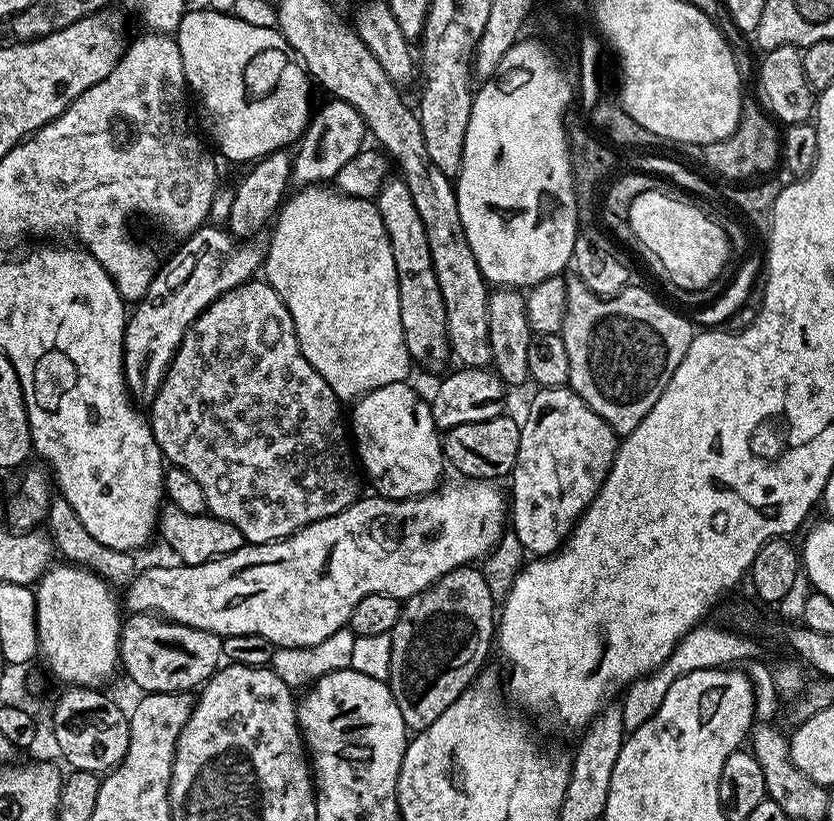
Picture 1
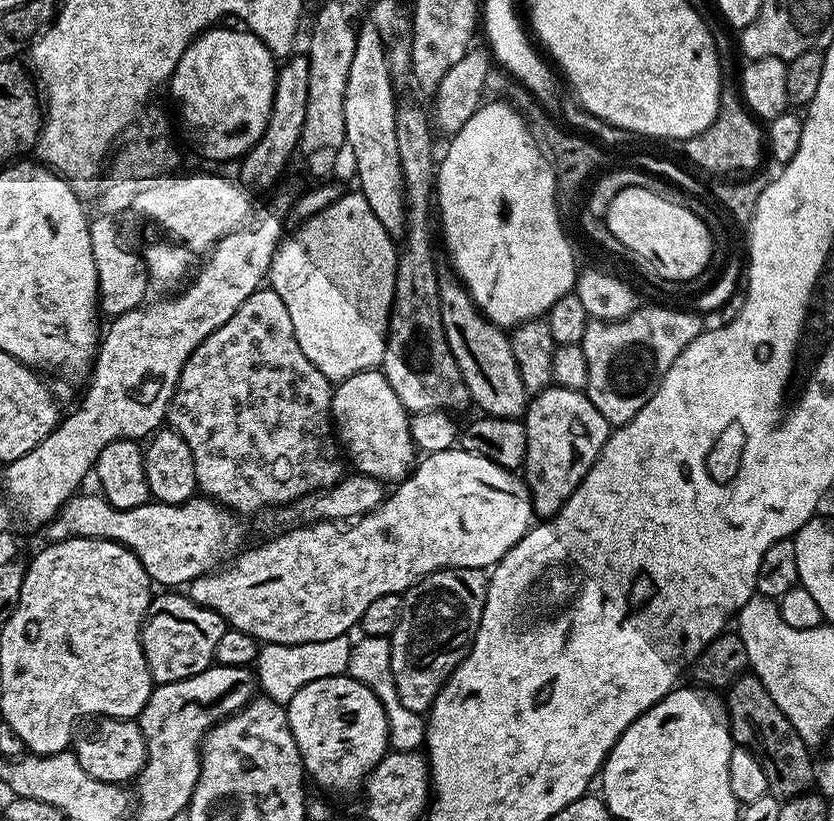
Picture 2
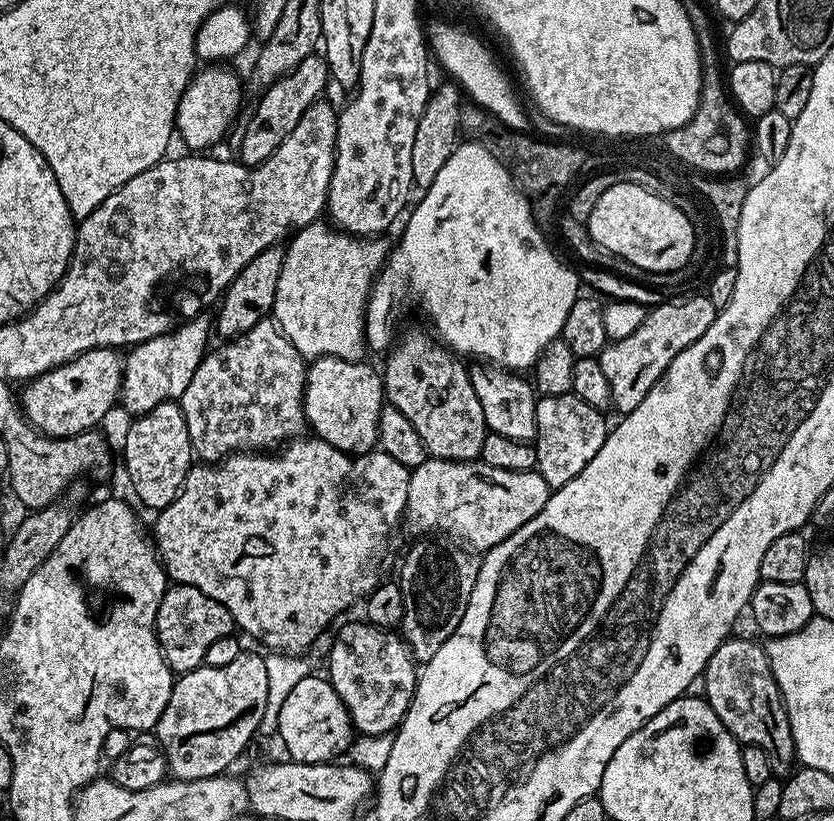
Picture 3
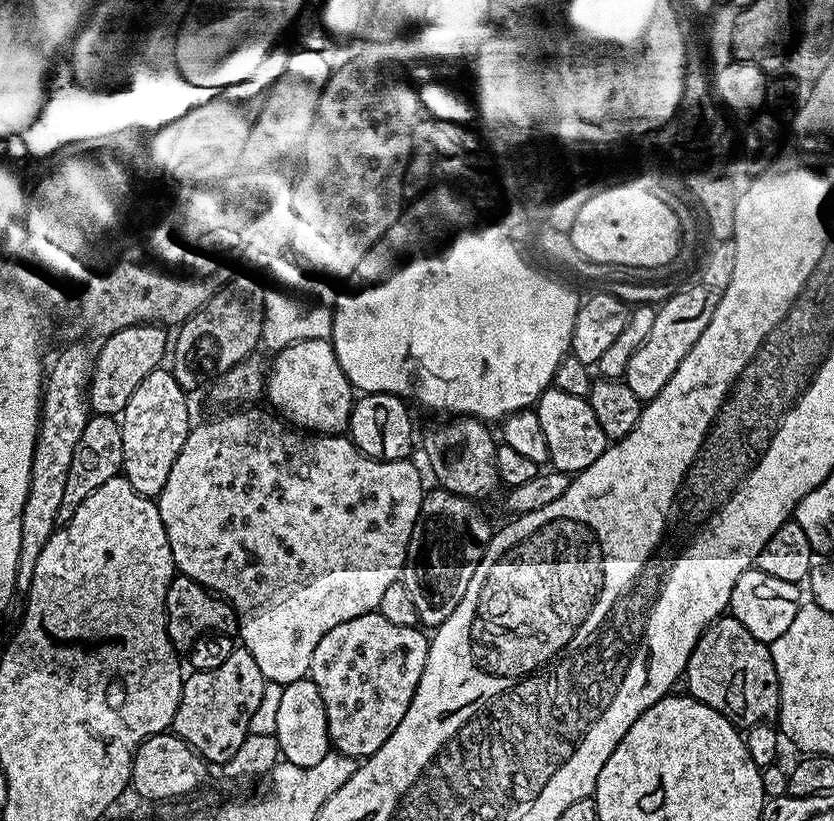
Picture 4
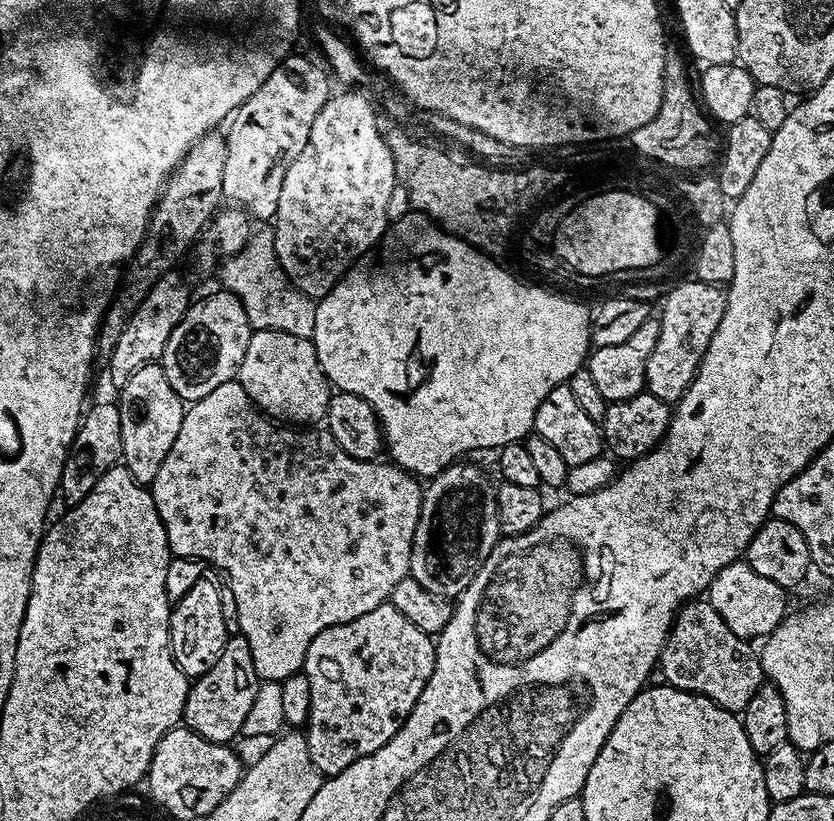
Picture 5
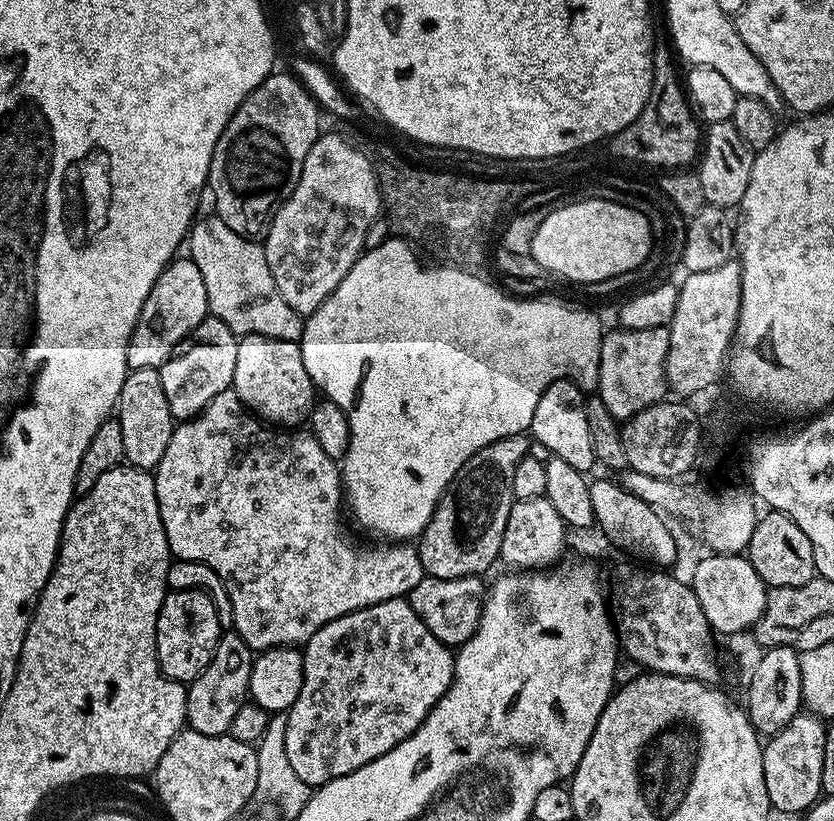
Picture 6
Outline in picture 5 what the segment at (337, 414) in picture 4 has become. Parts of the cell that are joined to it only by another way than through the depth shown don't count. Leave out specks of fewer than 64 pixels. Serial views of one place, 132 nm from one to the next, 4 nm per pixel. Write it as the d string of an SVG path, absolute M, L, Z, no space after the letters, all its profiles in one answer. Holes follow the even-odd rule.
M269 328L253 331L238 379L259 411L288 426L319 425L327 417L328 401L334 395L311 339Z

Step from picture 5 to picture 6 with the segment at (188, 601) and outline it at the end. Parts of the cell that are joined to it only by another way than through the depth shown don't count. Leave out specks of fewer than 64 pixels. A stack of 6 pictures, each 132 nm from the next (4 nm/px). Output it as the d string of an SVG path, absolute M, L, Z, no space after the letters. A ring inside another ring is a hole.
M197 588L181 592L169 590L164 595L156 627L156 657L162 674L179 684L191 684L208 668L221 635L218 610L214 610L214 602L209 596Z

